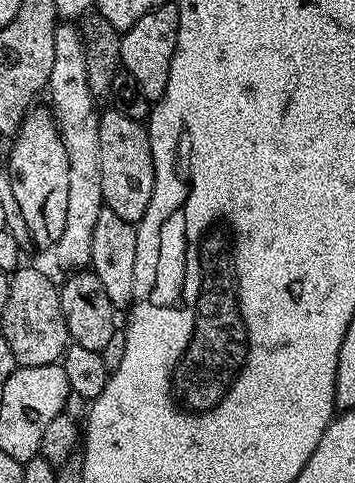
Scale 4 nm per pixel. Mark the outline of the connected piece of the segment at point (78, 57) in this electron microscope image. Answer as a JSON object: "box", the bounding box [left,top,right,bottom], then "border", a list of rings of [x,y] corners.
{"box":[47,24,103,271],"border":[[[58,24],[55,31],[55,63],[51,67],[47,98],[69,164],[67,227],[63,227],[63,235],[59,235],[55,254],[65,271],[81,271],[89,265],[91,259],[91,235],[95,219],[99,219],[103,208],[103,183],[99,179],[99,109],[93,106],[95,95],[87,83],[85,48],[81,45],[80,32],[69,25],[72,24]]]}

